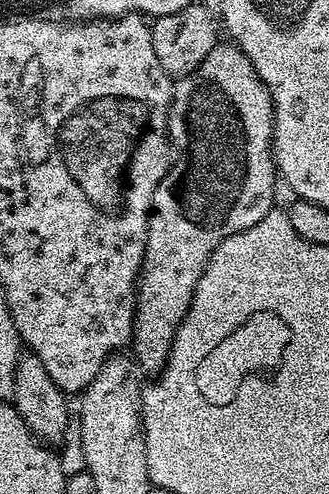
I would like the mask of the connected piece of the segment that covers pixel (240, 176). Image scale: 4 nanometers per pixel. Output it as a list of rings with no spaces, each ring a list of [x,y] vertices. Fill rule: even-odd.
[[[229,41],[218,42],[216,47],[203,57],[203,61],[190,75],[182,75],[173,84],[173,100],[169,106],[169,146],[172,159],[169,171],[159,181],[153,198],[153,210],[149,213],[149,228],[145,238],[145,256],[141,262],[141,271],[137,274],[137,308],[133,318],[133,342],[131,355],[136,366],[142,372],[153,371],[159,373],[165,368],[165,362],[169,359],[171,345],[175,341],[175,333],[181,327],[183,317],[187,317],[187,309],[195,297],[195,289],[199,285],[199,277],[203,277],[209,258],[215,253],[215,249],[224,239],[235,233],[243,233],[243,229],[251,229],[263,217],[267,217],[269,211],[274,210],[273,190],[279,187],[279,176],[273,158],[273,98],[269,90],[263,85],[263,81],[255,73],[251,61],[243,54],[241,48]]]

